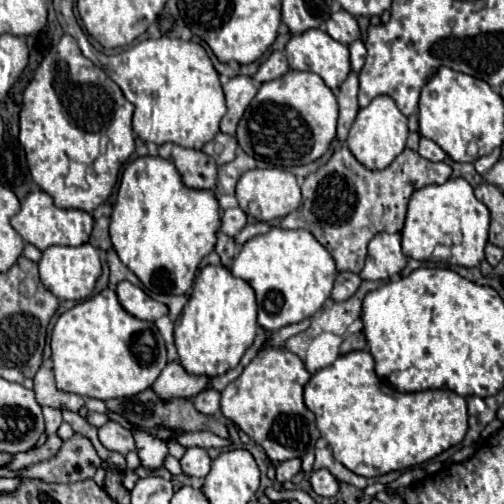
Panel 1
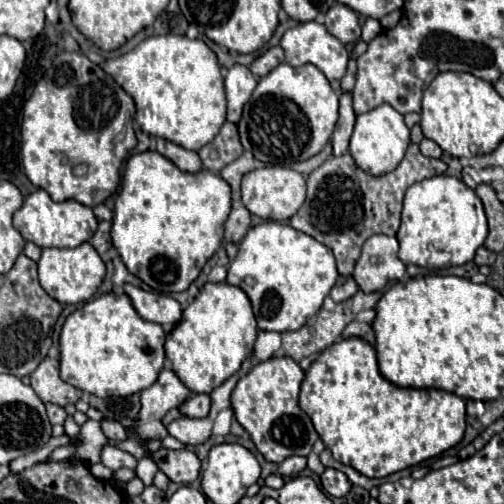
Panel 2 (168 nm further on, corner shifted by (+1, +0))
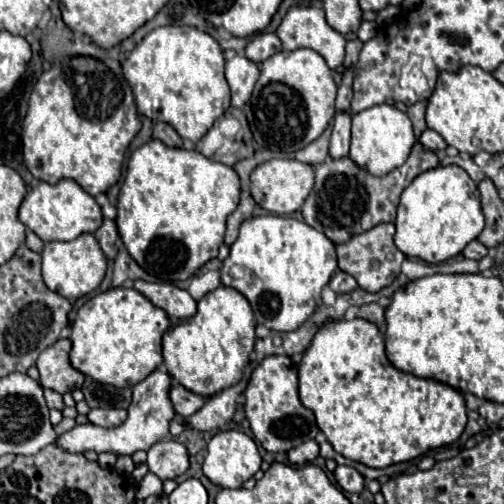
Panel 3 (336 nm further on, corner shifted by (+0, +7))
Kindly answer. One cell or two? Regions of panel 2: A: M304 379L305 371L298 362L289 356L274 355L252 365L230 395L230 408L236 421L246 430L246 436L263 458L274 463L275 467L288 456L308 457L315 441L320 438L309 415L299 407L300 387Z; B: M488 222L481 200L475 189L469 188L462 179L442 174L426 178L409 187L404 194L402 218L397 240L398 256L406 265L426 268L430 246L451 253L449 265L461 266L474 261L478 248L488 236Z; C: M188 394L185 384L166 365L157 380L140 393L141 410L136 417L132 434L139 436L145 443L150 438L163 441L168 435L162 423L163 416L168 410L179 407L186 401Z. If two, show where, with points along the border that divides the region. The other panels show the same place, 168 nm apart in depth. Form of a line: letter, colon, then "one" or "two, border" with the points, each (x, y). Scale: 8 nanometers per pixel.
A: one
B: one
C: one

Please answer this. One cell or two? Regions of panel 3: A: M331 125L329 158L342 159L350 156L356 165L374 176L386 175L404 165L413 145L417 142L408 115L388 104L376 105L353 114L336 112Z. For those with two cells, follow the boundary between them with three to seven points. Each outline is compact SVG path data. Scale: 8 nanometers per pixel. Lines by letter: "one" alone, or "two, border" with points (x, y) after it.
A: two, border (351, 114), (350, 135), (349, 155)

